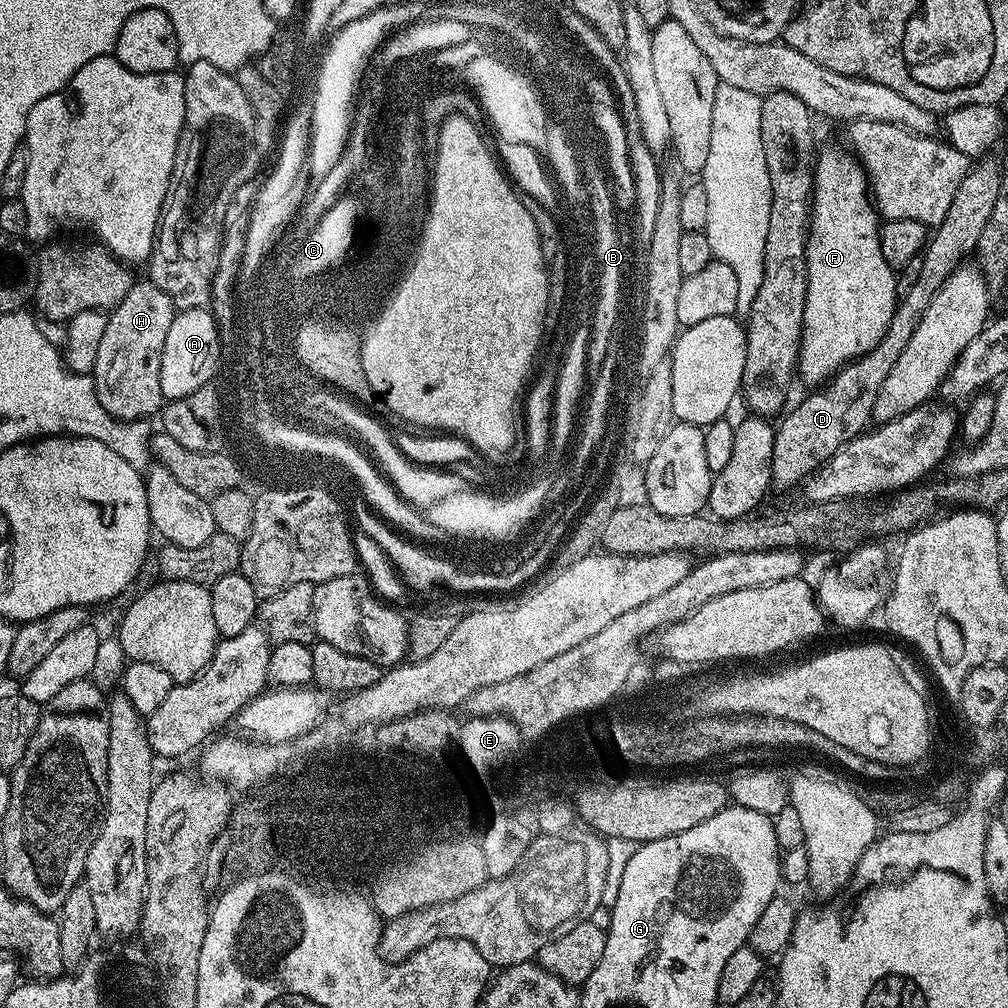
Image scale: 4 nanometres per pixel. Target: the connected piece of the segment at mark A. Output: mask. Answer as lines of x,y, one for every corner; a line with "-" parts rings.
207,307
177,311
170,322
170,330
166,333
166,346
162,346
160,385
165,401
186,398
194,394
194,390
212,382
219,363
219,330
212,312

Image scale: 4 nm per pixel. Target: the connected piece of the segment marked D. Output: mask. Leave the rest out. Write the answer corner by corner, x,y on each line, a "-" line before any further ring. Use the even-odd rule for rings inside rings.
992,158
981,159
969,167
966,178
962,178
962,186
958,186
958,194
954,194
954,202
950,202
950,210
946,210
946,218
935,225
928,243
924,245
923,269
918,280
909,283
906,288
908,293
899,297
896,312
878,346
864,356
848,361
827,383
809,391
812,393
797,408
789,407
783,413
779,421
781,424
775,425
773,489
803,485
842,445
850,443
873,423
874,398
878,398
878,390
882,390
882,382
886,382
890,366
894,366
902,350
906,350
916,324
922,322
922,314
930,310
930,302
934,302
934,294
942,290
946,278
965,263
967,252
975,253
979,249
982,230
986,230
990,214
994,214
994,202
998,202
1001,175
1002,169

